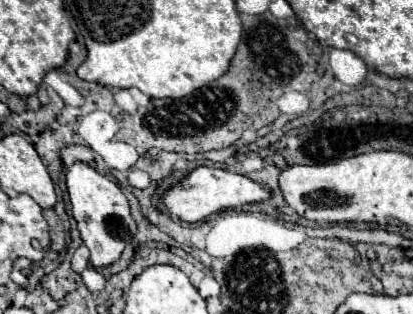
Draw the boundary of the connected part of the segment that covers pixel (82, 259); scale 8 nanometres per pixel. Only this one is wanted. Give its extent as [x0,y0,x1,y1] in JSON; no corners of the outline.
[71,245,89,273]

